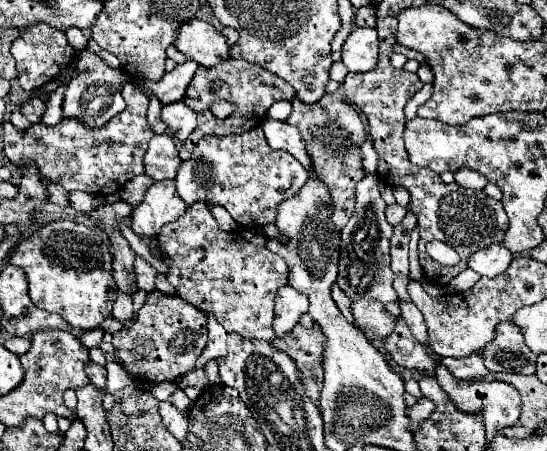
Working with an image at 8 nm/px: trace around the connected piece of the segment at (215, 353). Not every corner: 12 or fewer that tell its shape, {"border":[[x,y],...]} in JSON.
{"border":[[208,317],[208,345],[196,367],[228,353],[224,327]]}

